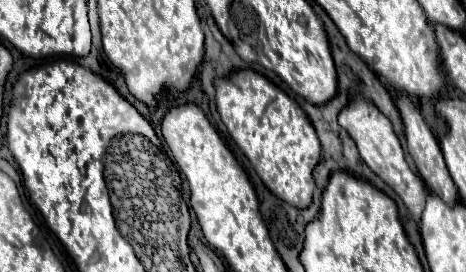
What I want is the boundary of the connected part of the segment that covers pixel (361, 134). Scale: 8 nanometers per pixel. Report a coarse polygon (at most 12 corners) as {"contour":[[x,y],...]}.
{"contour":[[352,98],[338,122],[362,160],[420,222],[426,186],[390,120]]}

